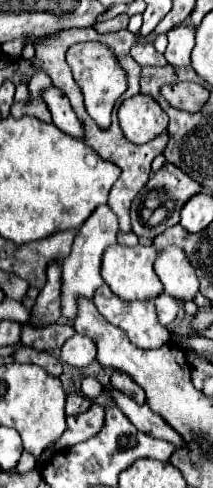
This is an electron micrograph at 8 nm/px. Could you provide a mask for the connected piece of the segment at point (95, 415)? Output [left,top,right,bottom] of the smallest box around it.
[47,405,105,451]

